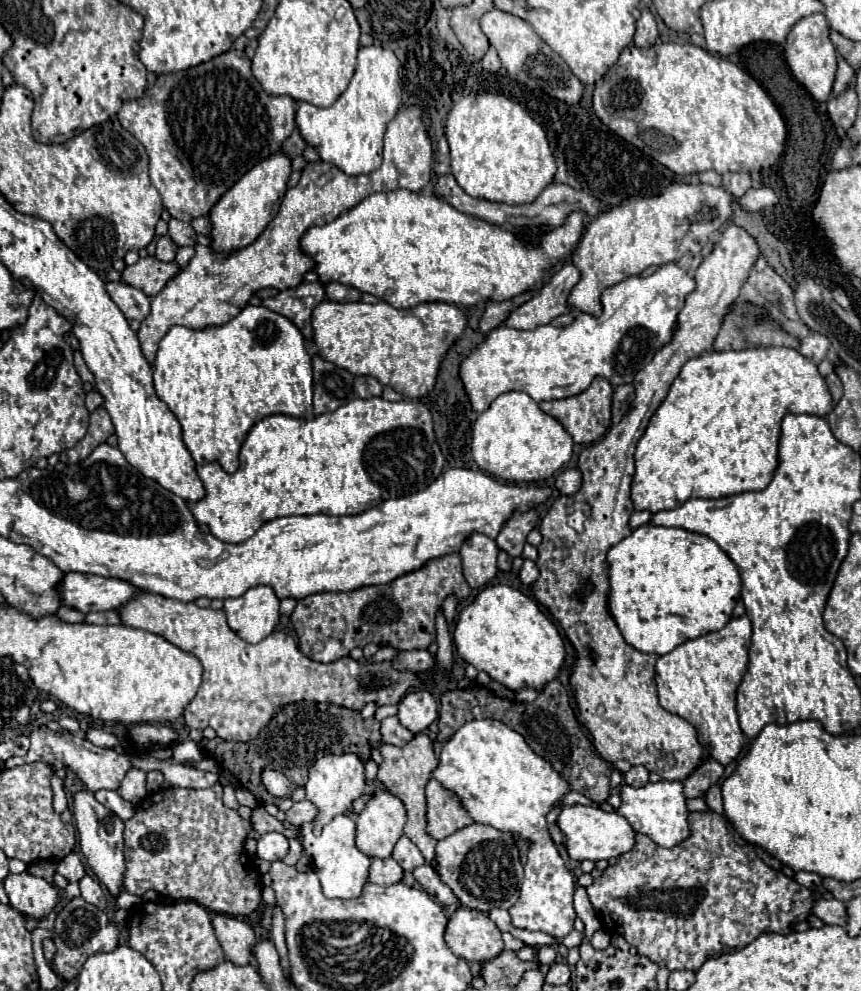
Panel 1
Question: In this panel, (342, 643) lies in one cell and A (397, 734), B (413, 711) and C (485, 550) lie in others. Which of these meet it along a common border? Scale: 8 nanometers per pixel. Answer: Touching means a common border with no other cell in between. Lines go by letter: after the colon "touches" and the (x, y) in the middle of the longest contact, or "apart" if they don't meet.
A: apart
B: apart
C: touches (462, 571)

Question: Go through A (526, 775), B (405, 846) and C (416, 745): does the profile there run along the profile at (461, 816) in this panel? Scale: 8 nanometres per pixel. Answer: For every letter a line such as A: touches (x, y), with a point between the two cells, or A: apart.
A: touches (453, 795)
B: apart
C: touches (425, 811)

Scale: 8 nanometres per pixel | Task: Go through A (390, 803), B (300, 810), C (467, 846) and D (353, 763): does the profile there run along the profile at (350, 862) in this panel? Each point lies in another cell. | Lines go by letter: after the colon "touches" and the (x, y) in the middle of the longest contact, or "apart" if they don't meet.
A: touches (355, 842)
B: touches (305, 822)
C: apart
D: touches (325, 823)

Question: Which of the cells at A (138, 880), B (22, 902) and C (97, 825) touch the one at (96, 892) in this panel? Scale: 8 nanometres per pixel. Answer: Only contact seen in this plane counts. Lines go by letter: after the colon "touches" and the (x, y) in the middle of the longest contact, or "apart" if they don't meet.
A: apart
B: touches (79, 889)
C: touches (103, 888)

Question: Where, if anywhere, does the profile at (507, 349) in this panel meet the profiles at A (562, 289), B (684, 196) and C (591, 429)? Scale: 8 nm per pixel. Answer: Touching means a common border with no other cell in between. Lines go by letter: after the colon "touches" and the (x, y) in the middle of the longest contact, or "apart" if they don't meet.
A: touches (526, 329)
B: touches (601, 294)
C: touches (582, 391)

